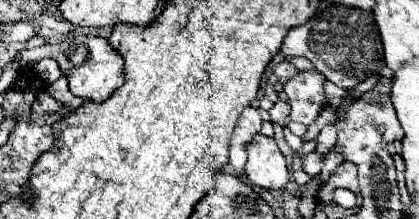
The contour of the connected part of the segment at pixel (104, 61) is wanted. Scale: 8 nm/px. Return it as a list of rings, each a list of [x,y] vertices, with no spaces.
[[[74,36],[60,44],[32,48],[32,54],[44,54],[58,60],[62,74],[68,78],[70,92],[90,102],[104,102],[124,82],[124,60],[116,54],[108,40],[98,36]]]

